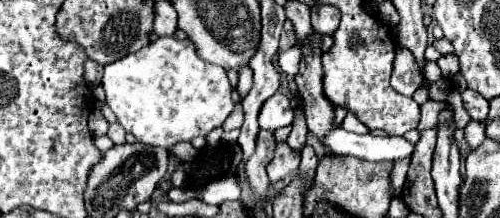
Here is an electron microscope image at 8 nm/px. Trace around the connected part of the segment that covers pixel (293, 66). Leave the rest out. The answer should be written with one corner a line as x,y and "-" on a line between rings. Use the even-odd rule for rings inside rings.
297,44
293,48
289,48
287,52
279,54
279,66
289,76
299,72
299,62
301,62
301,48

